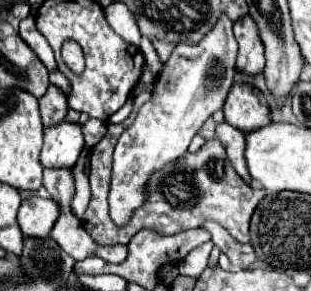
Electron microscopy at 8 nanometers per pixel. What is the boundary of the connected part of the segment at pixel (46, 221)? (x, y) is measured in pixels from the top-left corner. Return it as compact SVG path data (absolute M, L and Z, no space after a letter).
M28 198L18 210L18 224L26 238L50 238L50 230L58 220L58 204L44 198Z

